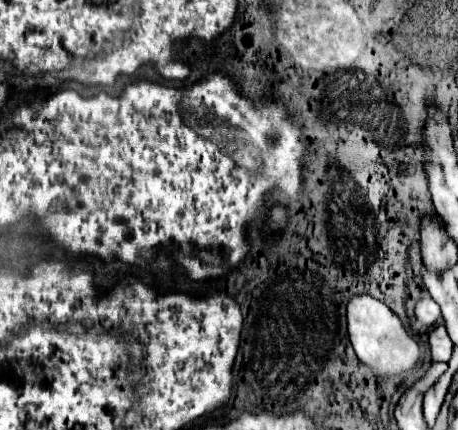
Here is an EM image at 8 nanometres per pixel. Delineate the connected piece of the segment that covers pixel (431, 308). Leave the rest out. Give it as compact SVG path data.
M425 296L423 300L419 300L417 302L417 306L415 306L415 316L417 316L417 320L421 322L421 324L425 324L425 326L435 326L437 324L437 320L441 318L441 308L429 298L429 296Z

